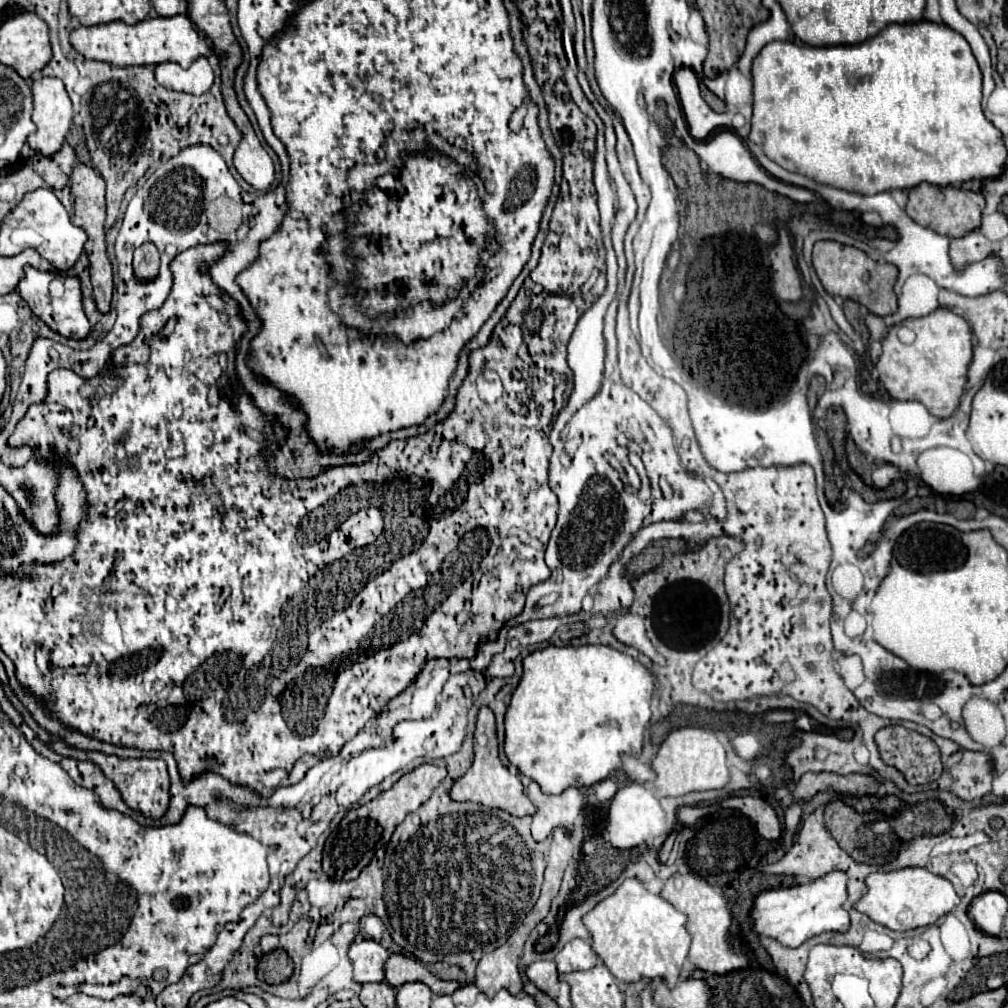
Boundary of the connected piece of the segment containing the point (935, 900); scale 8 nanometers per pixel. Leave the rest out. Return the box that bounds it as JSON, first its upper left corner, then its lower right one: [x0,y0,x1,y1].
[856,868,960,930]

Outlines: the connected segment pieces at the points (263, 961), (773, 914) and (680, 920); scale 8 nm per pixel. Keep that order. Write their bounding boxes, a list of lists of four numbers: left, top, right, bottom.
[[258,950,292,984],[752,872,850,948],[584,878,690,986]]

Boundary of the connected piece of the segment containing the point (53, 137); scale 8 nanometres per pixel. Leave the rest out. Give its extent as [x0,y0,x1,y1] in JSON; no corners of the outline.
[28,78,72,154]

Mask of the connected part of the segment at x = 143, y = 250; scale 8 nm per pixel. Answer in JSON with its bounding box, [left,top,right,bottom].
[134,242,160,278]

